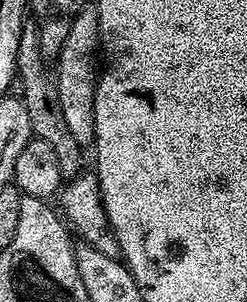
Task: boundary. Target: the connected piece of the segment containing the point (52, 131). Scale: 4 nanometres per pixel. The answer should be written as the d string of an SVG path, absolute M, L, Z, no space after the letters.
M28 21L20 28L18 55L16 56L17 78L22 90L20 96L26 103L26 111L29 112L32 134L35 138L42 138L54 153L56 153L59 173L63 180L72 180L79 174L82 165L83 146L81 146L67 126L63 118L60 96L57 93L55 80L51 70L46 69L46 58L41 51L41 44L38 43L38 35L35 22Z

